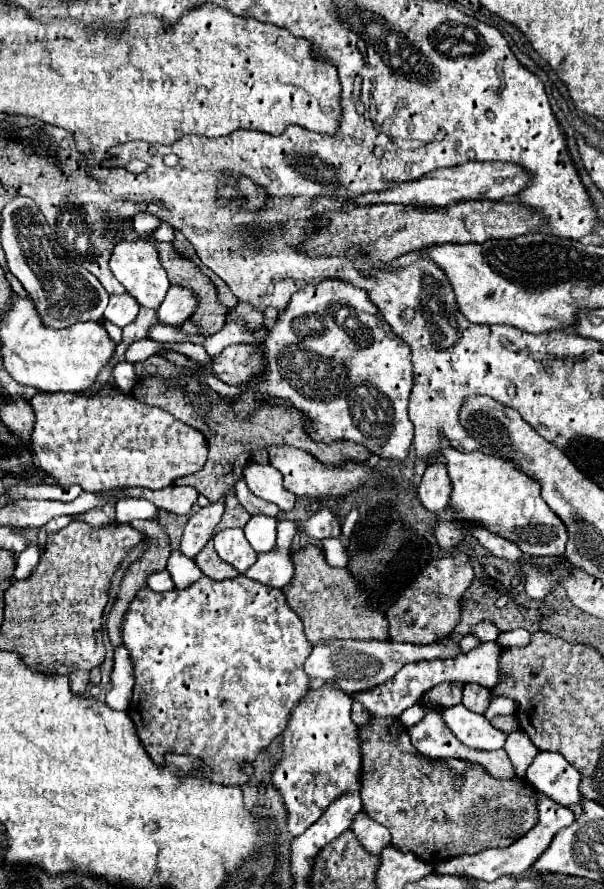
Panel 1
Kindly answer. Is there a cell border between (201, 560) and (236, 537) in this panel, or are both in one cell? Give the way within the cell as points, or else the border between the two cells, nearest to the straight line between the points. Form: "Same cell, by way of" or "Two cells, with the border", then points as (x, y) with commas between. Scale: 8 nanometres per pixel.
Two cells, with the border (213, 539), (214, 547), (216, 548), (216, 551), (218, 552), (220, 559), (223, 559), (226, 563), (232, 565), (234, 569), (238, 570), (239, 574)

